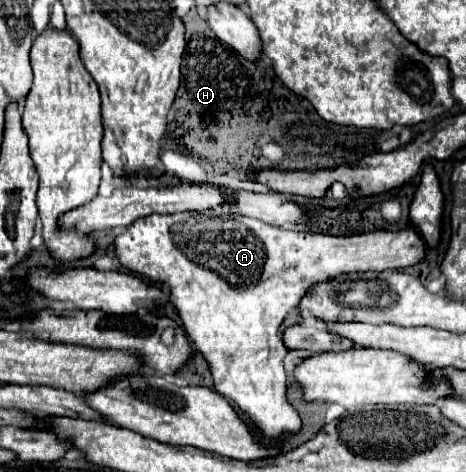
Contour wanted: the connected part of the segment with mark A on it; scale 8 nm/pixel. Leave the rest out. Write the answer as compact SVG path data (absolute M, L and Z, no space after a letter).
M212 211L196 213L196 217L182 217L180 213L150 215L138 219L126 229L126 233L116 237L116 255L124 267L136 271L152 283L170 289L172 305L180 315L184 329L190 333L196 349L210 363L216 391L240 407L240 411L248 415L250 421L260 429L266 441L296 435L302 425L296 409L286 399L286 371L282 363L286 347L280 337L280 323L286 313L292 307L298 307L304 293L320 281L330 281L344 273L404 269L424 261L426 249L426 241L414 227L398 231L378 229L346 237L304 235L266 225L244 215L220 217Z

